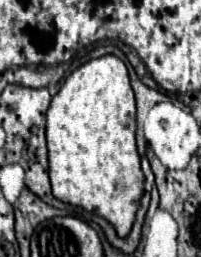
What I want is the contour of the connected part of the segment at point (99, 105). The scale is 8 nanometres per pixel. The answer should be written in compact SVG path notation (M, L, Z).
M112 54L76 68L48 108L48 162L58 200L106 218L120 238L128 236L144 194L144 174L136 150L136 102L126 64Z

